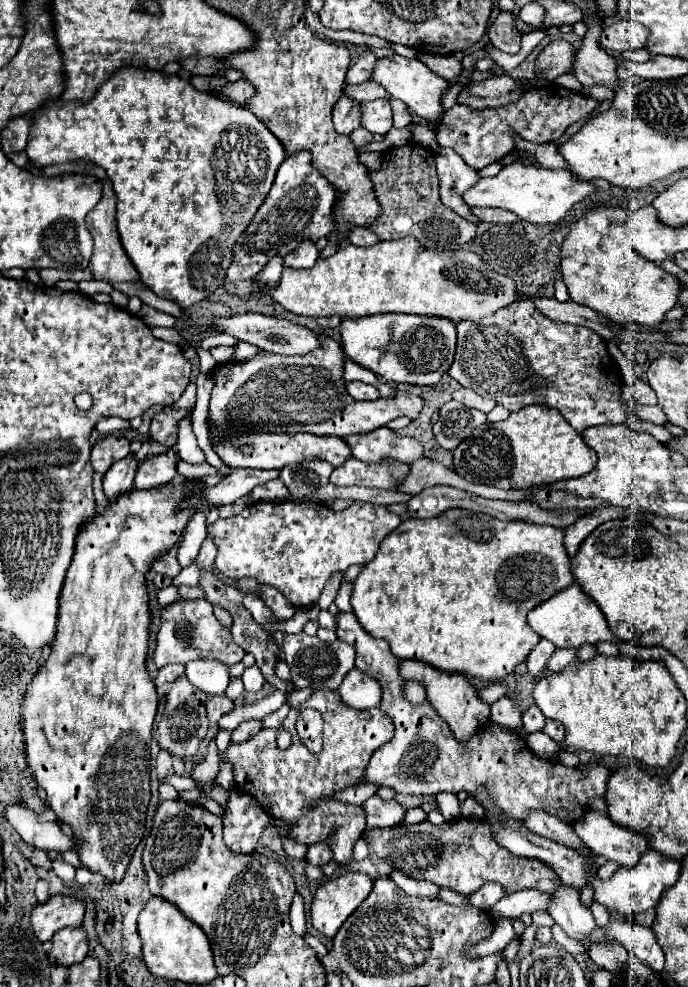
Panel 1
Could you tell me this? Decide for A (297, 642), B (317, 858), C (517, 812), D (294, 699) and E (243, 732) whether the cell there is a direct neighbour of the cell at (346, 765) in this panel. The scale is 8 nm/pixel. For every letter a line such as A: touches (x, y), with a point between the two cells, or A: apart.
A: touches (326, 689)
B: touches (325, 843)
C: touches (383, 744)
D: touches (304, 701)
E: touches (246, 739)

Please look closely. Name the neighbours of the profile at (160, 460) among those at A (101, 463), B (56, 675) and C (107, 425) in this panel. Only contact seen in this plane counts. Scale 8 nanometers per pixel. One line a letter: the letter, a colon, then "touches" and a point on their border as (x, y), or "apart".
A: apart
B: touches (155, 486)
C: apart

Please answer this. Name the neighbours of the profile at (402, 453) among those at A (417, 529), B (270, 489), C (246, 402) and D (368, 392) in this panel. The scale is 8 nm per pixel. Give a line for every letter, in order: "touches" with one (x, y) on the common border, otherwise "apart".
A: apart
B: apart
C: touches (364, 432)
D: apart

